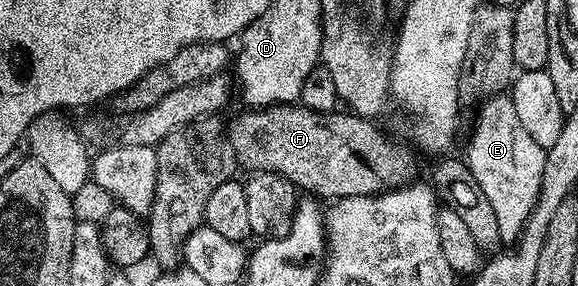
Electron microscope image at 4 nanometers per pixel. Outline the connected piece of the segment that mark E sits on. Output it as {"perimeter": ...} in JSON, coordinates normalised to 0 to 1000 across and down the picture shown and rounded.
{"perimeter":[[[886,332],[848,336],[825,385],[825,423],[811,476],[811,521],[801,545],[822,636],[829,636],[829,664],[836,664],[849,703],[856,762],[863,762],[869,843],[893,846],[910,808],[936,675],[945,521],[936,517],[933,497],[912,469],[912,441],[898,427]]]}

